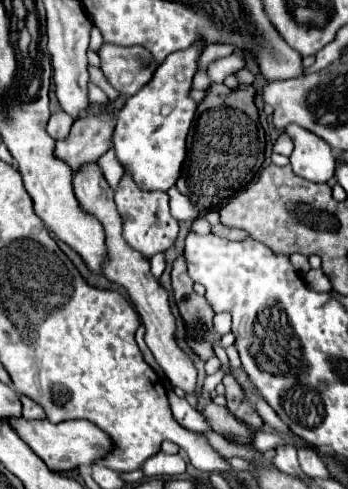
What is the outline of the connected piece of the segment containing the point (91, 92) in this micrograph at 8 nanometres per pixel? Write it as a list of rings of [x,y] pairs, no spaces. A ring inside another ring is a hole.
[[[95,84],[88,85],[88,98],[91,102],[104,106],[109,103],[107,95]]]

